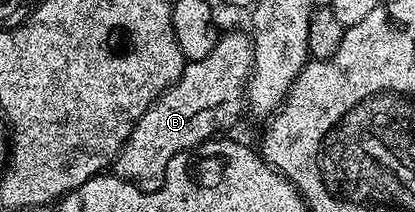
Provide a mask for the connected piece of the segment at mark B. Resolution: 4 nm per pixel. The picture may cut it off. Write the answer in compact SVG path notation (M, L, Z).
M245 31L230 32L226 35L223 33L217 39L216 45L205 54L208 55L198 59L197 62L189 61L184 71L180 73L178 81L168 87L141 118L136 119L131 136L124 141L124 146L111 163L111 173L117 178L126 180L135 189L157 190L164 183L164 173L174 156L178 156L183 150L195 150L217 132L228 132L228 129L243 116L244 110L246 111L248 79L252 77L254 64L251 37Z

